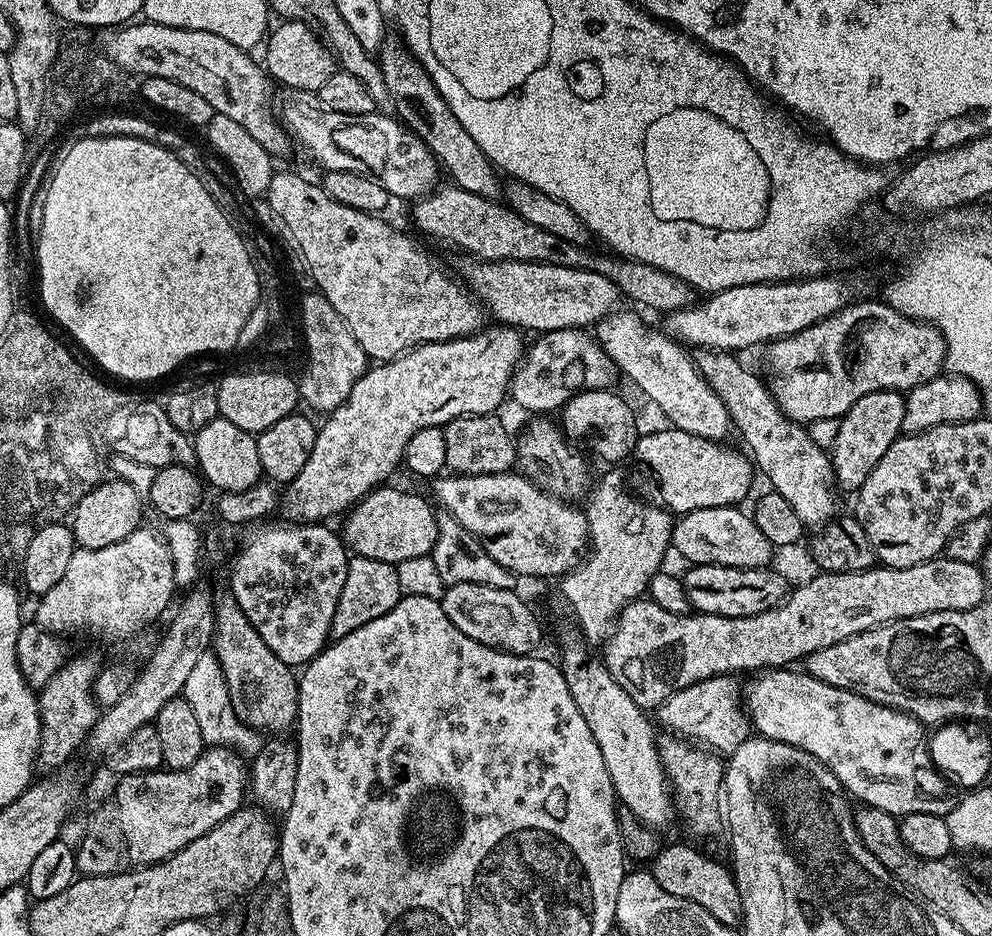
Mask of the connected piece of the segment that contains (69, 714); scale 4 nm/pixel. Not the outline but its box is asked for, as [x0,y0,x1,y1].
[39,656,98,770]

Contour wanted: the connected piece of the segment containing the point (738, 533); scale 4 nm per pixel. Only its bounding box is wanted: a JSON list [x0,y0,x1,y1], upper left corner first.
[673,507,773,568]

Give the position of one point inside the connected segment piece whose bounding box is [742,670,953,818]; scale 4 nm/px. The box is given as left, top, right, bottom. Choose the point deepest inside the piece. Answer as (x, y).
(876, 752)

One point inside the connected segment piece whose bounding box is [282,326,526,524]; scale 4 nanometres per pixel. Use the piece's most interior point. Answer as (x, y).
(363, 441)

